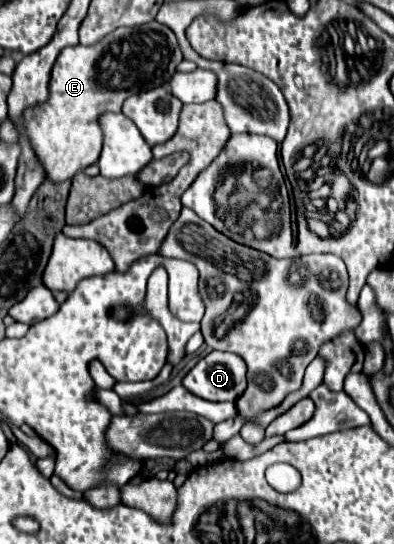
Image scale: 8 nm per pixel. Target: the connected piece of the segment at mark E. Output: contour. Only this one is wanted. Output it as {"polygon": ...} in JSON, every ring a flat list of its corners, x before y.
{"polygon":[[155,20,133,28,119,28,93,46,77,44,65,48,51,70,49,98,23,112,25,136,45,168,45,178,59,184,95,164,103,144,97,116,101,112,121,112,121,104,131,94,167,84,181,60,183,54,175,34]]}

